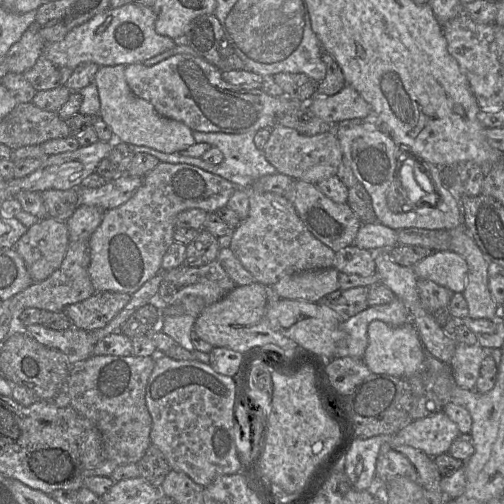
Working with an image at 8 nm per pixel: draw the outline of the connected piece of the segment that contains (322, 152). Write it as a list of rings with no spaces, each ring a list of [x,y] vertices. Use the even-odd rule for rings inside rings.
[[[275,124],[264,147],[264,155],[278,173],[295,180],[316,185],[319,181],[336,175],[343,153],[338,138],[329,132],[316,135],[304,135],[293,128]]]

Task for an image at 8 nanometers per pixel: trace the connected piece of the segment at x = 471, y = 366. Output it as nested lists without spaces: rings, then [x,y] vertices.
[[[456,343],[454,355],[449,363],[456,385],[463,389],[475,390],[483,359],[484,348],[478,343]]]

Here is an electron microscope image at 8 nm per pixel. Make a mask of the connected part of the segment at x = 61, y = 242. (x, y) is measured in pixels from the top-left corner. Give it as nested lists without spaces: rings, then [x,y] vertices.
[[[47,216],[27,230],[17,242],[15,249],[22,257],[33,281],[41,282],[61,266],[69,243],[70,237],[66,222]]]

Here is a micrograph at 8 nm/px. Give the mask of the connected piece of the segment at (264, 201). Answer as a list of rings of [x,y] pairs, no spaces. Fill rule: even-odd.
[[[249,192],[248,216],[244,220],[242,220],[239,225],[231,232],[231,242],[229,247],[231,248],[235,256],[239,259],[243,267],[253,275],[255,282],[258,282],[264,286],[272,286],[283,277],[290,274],[333,267],[335,258],[335,251],[323,244],[308,231],[308,229],[299,218],[298,214],[296,213],[293,204],[285,196],[272,192]]]

